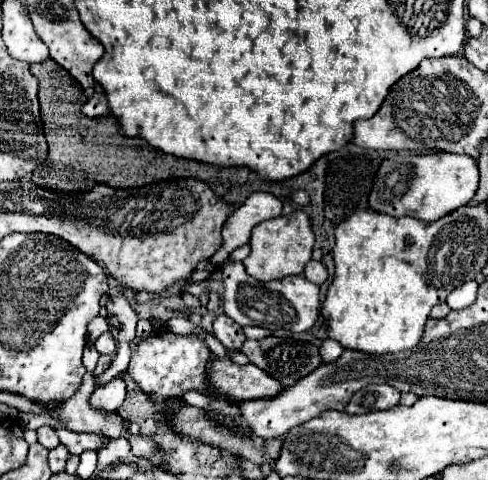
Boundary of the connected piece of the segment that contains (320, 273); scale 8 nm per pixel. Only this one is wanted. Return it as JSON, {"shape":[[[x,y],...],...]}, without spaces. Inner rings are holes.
{"shape":[[[311,260],[311,262],[307,264],[307,268],[305,268],[303,274],[305,274],[307,280],[311,280],[311,282],[315,282],[315,284],[319,284],[319,286],[329,278],[327,268],[325,268],[321,262],[317,262],[317,260]]]}

